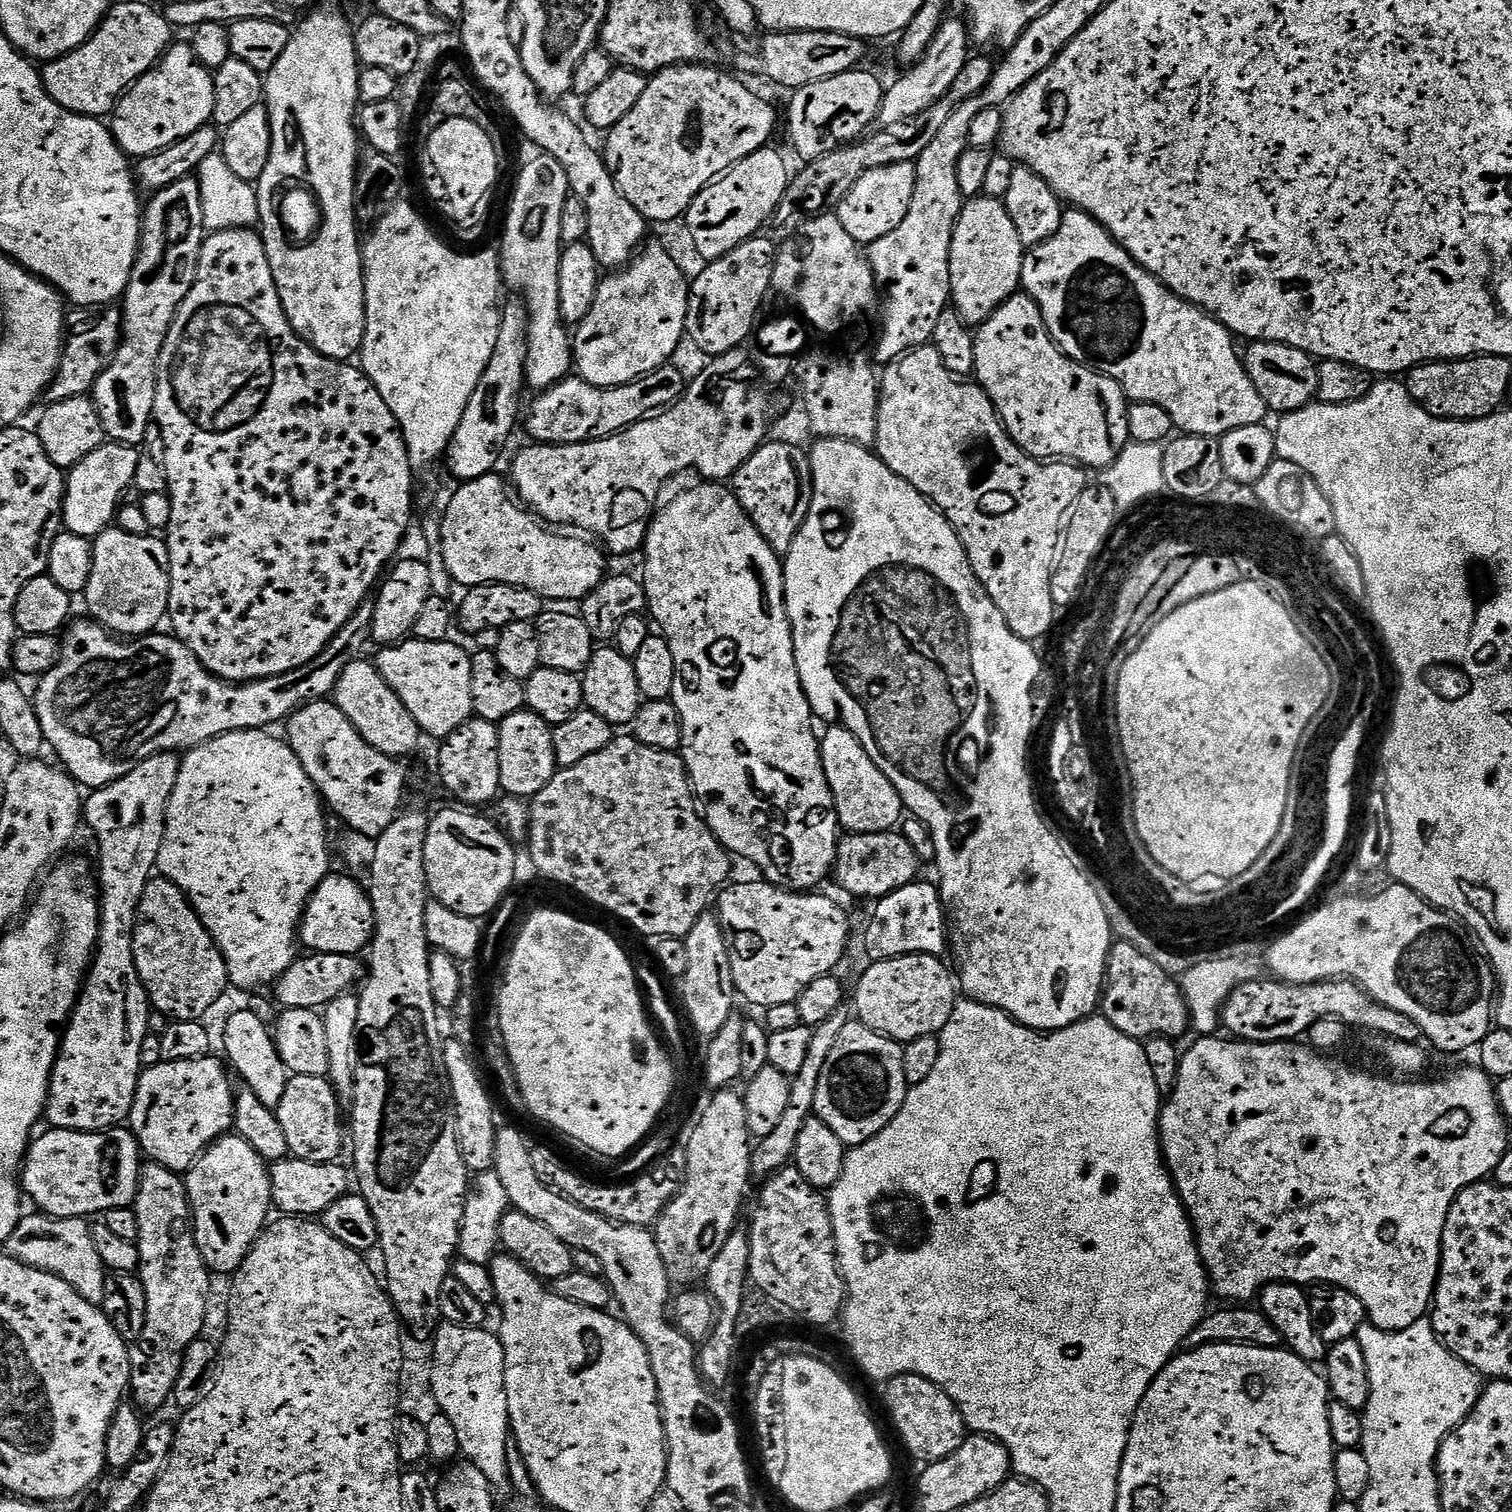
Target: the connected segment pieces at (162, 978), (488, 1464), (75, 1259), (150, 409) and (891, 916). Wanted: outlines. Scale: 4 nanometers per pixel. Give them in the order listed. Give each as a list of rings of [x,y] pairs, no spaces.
[[[154,878],[148,883],[146,890],[142,890],[142,902],[138,902],[136,925],[132,931],[132,949],[136,969],[148,992],[151,1007],[155,1011],[157,1008],[161,1017],[168,1016],[164,1018],[172,1020],[200,1020],[219,1002],[220,995],[226,990],[229,991],[230,981],[224,955],[201,922],[200,915],[192,909],[188,897],[178,886],[174,886],[174,882]]]
[[[441,1323],[435,1329],[434,1337],[431,1341],[432,1353],[434,1354],[434,1362],[432,1363],[432,1389],[434,1390],[434,1398],[440,1407],[440,1415],[450,1418],[450,1423],[454,1426],[455,1432],[458,1434],[458,1446],[460,1447],[460,1456],[465,1461],[474,1466],[478,1466],[478,1470],[482,1470],[482,1474],[486,1474],[486,1478],[494,1486],[502,1486],[508,1484],[508,1467],[506,1466],[506,1446],[510,1443],[510,1425],[508,1423],[508,1399],[506,1398],[506,1362],[504,1361],[504,1347],[500,1341],[499,1335],[495,1331],[488,1332],[487,1327],[467,1328],[466,1326],[454,1326],[453,1324]]]
[[[25,1215],[18,1230],[10,1234],[6,1245],[8,1255],[30,1265],[31,1268],[49,1272],[70,1282],[70,1286],[74,1286],[74,1290],[78,1290],[82,1298],[99,1306],[104,1297],[106,1269],[102,1258],[98,1258],[98,1250],[92,1241],[91,1227],[83,1219],[57,1220],[54,1216],[35,1215]]]
[[[195,175],[182,178],[155,193],[152,200],[143,205],[140,221],[140,245],[136,251],[134,270],[122,297],[122,335],[120,345],[112,361],[96,379],[90,398],[96,403],[98,418],[102,418],[105,437],[118,444],[143,445],[148,424],[153,423],[156,410],[156,363],[160,361],[166,334],[174,322],[177,310],[196,281],[200,251],[204,245],[206,229],[202,218],[202,194],[200,181]]]
[[[913,882],[875,901],[868,929],[864,932],[864,952],[869,961],[893,960],[899,956],[945,955],[950,944],[950,928],[946,923],[940,889],[935,883]]]

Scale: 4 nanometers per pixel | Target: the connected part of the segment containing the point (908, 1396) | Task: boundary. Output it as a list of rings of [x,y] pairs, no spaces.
[[[902,1374],[887,1381],[885,1388],[888,1388],[884,1392],[888,1416],[897,1434],[904,1439],[910,1455],[917,1456],[923,1462],[931,1462],[954,1454],[954,1450],[962,1446],[966,1435],[962,1414],[956,1403],[937,1384],[918,1374]]]

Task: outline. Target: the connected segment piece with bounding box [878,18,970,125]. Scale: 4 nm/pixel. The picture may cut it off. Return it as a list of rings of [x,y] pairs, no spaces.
[[[945,18],[940,23],[940,29],[934,34],[926,54],[922,54],[922,58],[905,71],[908,72],[905,76],[900,76],[892,85],[887,85],[884,101],[880,103],[878,120],[881,125],[912,120],[918,114],[922,114],[926,106],[932,106],[950,90],[954,78],[958,78],[962,66],[966,66],[970,59],[970,28],[963,19],[960,20]]]

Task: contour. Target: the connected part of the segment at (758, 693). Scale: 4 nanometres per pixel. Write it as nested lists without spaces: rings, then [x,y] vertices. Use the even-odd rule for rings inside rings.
[[[700,482],[700,485],[698,485],[698,486],[697,486],[697,488],[688,488],[688,489],[686,489],[686,490],[685,490],[685,492],[680,492],[680,493],[678,493],[678,494],[677,494],[677,496],[676,496],[676,497],[674,497],[674,498],[673,498],[673,500],[672,500],[672,504],[668,504],[668,505],[666,505],[666,506],[665,506],[665,508],[664,508],[664,509],[662,509],[662,510],[661,510],[661,512],[660,512],[660,513],[659,513],[659,512],[658,512],[658,511],[657,511],[657,512],[656,512],[656,513],[655,513],[655,515],[653,515],[653,518],[652,518],[652,522],[651,522],[651,524],[649,524],[649,526],[648,526],[648,533],[647,533],[647,534],[646,534],[646,538],[645,538],[645,539],[644,539],[644,546],[643,546],[643,549],[642,549],[642,557],[643,557],[643,556],[644,556],[644,576],[643,576],[643,575],[642,575],[642,583],[643,583],[643,586],[644,586],[644,593],[645,593],[645,594],[646,594],[646,598],[647,598],[647,599],[648,599],[648,607],[647,607],[647,611],[648,611],[648,612],[649,612],[649,613],[651,613],[651,612],[652,612],[652,616],[653,616],[653,617],[652,617],[652,616],[651,616],[651,619],[652,619],[652,620],[653,620],[653,621],[654,621],[654,624],[655,624],[655,620],[654,620],[654,619],[656,619],[656,624],[657,624],[657,626],[658,626],[658,627],[660,627],[660,628],[661,628],[661,629],[660,629],[660,628],[657,628],[657,629],[659,629],[659,631],[660,631],[660,632],[661,632],[661,633],[662,633],[662,635],[663,635],[663,637],[664,637],[664,639],[665,639],[665,640],[667,640],[667,642],[668,642],[668,645],[669,645],[669,646],[670,646],[670,654],[674,654],[674,666],[675,666],[675,667],[676,667],[676,673],[675,673],[675,674],[674,674],[674,690],[673,690],[673,691],[672,691],[672,694],[671,694],[671,697],[670,697],[670,699],[671,699],[671,701],[672,701],[672,704],[673,704],[673,706],[674,706],[674,707],[675,707],[675,708],[676,708],[676,709],[677,709],[677,710],[678,710],[678,714],[679,714],[679,715],[680,715],[680,721],[681,721],[681,722],[682,722],[682,742],[681,742],[681,743],[680,743],[680,747],[679,747],[679,749],[678,749],[678,752],[679,752],[679,755],[681,755],[681,756],[683,756],[683,757],[684,757],[684,765],[685,765],[685,766],[686,766],[686,770],[687,770],[687,771],[688,771],[688,779],[689,779],[689,780],[691,780],[691,782],[692,782],[692,794],[693,794],[693,797],[694,797],[694,799],[695,799],[695,801],[696,801],[696,803],[697,803],[697,805],[698,805],[698,807],[699,807],[699,809],[700,809],[700,811],[701,811],[701,813],[702,813],[702,815],[703,815],[703,817],[704,817],[704,820],[705,820],[705,822],[707,822],[707,823],[708,823],[708,829],[710,829],[710,830],[711,830],[711,832],[712,832],[712,833],[713,833],[713,834],[714,834],[714,835],[716,835],[716,837],[717,837],[717,838],[718,838],[718,842],[719,842],[719,843],[720,843],[720,844],[721,844],[721,846],[722,846],[722,847],[724,847],[724,848],[726,848],[726,849],[728,849],[728,851],[729,851],[729,853],[731,853],[731,855],[732,855],[732,856],[733,856],[733,857],[736,857],[736,858],[739,858],[739,856],[741,856],[741,858],[742,858],[742,859],[744,859],[744,860],[749,860],[749,862],[750,862],[750,863],[752,863],[752,864],[757,864],[757,866],[758,866],[758,867],[760,867],[760,868],[761,868],[761,870],[762,870],[762,871],[764,871],[764,876],[763,876],[763,879],[764,879],[764,880],[765,880],[765,881],[767,881],[767,883],[770,883],[770,884],[775,884],[775,885],[777,885],[777,886],[779,886],[779,887],[781,887],[781,888],[786,888],[786,889],[789,889],[789,890],[816,890],[816,889],[819,889],[819,888],[816,888],[816,887],[818,887],[818,886],[819,886],[819,884],[820,884],[820,883],[822,883],[822,882],[823,882],[823,880],[824,880],[824,879],[826,879],[826,878],[827,878],[827,876],[828,876],[828,879],[829,879],[829,877],[831,877],[831,876],[832,876],[832,875],[833,875],[833,872],[834,872],[834,869],[835,869],[835,866],[836,866],[836,845],[837,845],[837,844],[839,844],[839,843],[840,843],[840,841],[841,841],[841,839],[842,839],[842,829],[841,829],[841,826],[840,826],[840,819],[838,819],[838,817],[836,817],[836,809],[835,809],[835,807],[836,807],[836,803],[835,803],[835,802],[834,802],[834,794],[833,794],[833,793],[832,793],[832,791],[831,791],[831,790],[830,790],[830,786],[829,786],[829,785],[828,785],[828,783],[827,783],[827,782],[826,782],[826,770],[825,770],[825,769],[824,769],[824,767],[823,767],[823,766],[822,766],[822,754],[821,754],[821,753],[820,753],[820,736],[819,736],[819,735],[818,735],[818,732],[815,732],[815,730],[814,730],[814,729],[812,729],[812,716],[813,716],[813,717],[814,717],[814,706],[813,706],[813,704],[811,704],[811,703],[810,703],[810,702],[809,702],[809,700],[808,700],[808,696],[807,696],[807,694],[806,694],[806,693],[804,693],[804,687],[803,687],[803,686],[802,686],[802,682],[801,682],[801,681],[800,681],[800,675],[799,675],[799,674],[798,674],[798,666],[797,666],[797,665],[796,665],[796,659],[795,659],[795,658],[794,658],[794,642],[793,642],[793,641],[792,641],[792,627],[791,627],[791,626],[790,626],[790,622],[789,622],[789,621],[788,621],[788,611],[787,611],[787,610],[786,610],[786,606],[785,606],[785,605],[784,605],[784,566],[783,566],[783,563],[782,563],[782,560],[781,560],[781,557],[780,557],[780,556],[779,556],[779,555],[778,555],[778,554],[777,554],[777,552],[775,552],[775,551],[774,551],[774,549],[773,549],[773,548],[772,548],[772,547],[770,547],[770,546],[769,546],[769,544],[768,544],[768,543],[767,543],[767,542],[766,542],[766,538],[762,538],[762,534],[758,534],[758,530],[757,530],[757,529],[756,529],[756,527],[755,527],[755,526],[754,526],[754,522],[753,522],[753,521],[752,521],[752,519],[750,519],[750,518],[749,518],[749,516],[748,516],[748,515],[747,515],[747,514],[746,514],[746,510],[745,510],[745,509],[744,509],[744,508],[743,508],[743,507],[742,507],[742,506],[741,506],[741,504],[740,504],[740,503],[739,503],[739,502],[738,502],[738,498],[737,498],[737,497],[736,497],[736,494],[735,494],[735,492],[733,492],[733,491],[732,491],[732,489],[731,489],[731,487],[728,487],[728,486],[725,486],[725,485],[724,485],[724,484],[723,484],[723,483],[720,483],[720,482]]]

